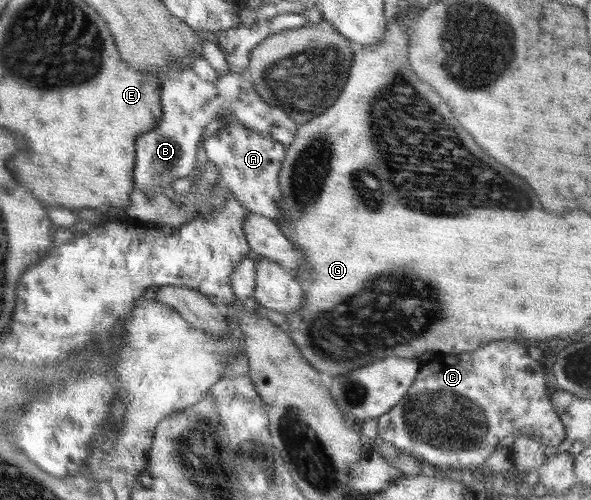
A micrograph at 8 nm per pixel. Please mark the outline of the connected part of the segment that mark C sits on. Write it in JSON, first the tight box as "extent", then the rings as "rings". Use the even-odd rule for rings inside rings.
{"extent":[378,339,565,473],"rings":[[[500,339],[492,341],[478,349],[476,351],[470,351],[467,353],[460,353],[455,355],[454,353],[447,353],[443,355],[436,356],[431,359],[426,364],[423,364],[421,369],[418,371],[418,376],[416,380],[412,383],[410,390],[406,392],[404,398],[393,406],[386,414],[378,418],[378,438],[385,440],[386,443],[394,444],[395,448],[399,450],[404,450],[404,453],[408,453],[408,450],[414,454],[414,459],[424,462],[428,460],[428,454],[424,458],[424,454],[420,454],[418,450],[424,452],[424,446],[428,448],[438,448],[442,450],[442,466],[454,466],[454,470],[458,473],[462,470],[468,470],[468,466],[480,466],[480,464],[485,463],[485,461],[494,453],[497,449],[497,445],[504,438],[515,435],[515,439],[520,437],[532,437],[546,446],[558,447],[565,438],[565,427],[562,425],[560,418],[557,416],[557,412],[552,408],[552,401],[548,395],[547,383],[544,381],[544,366],[540,364],[540,361],[530,357],[527,351],[527,344],[520,344],[520,341],[510,339]]]}

